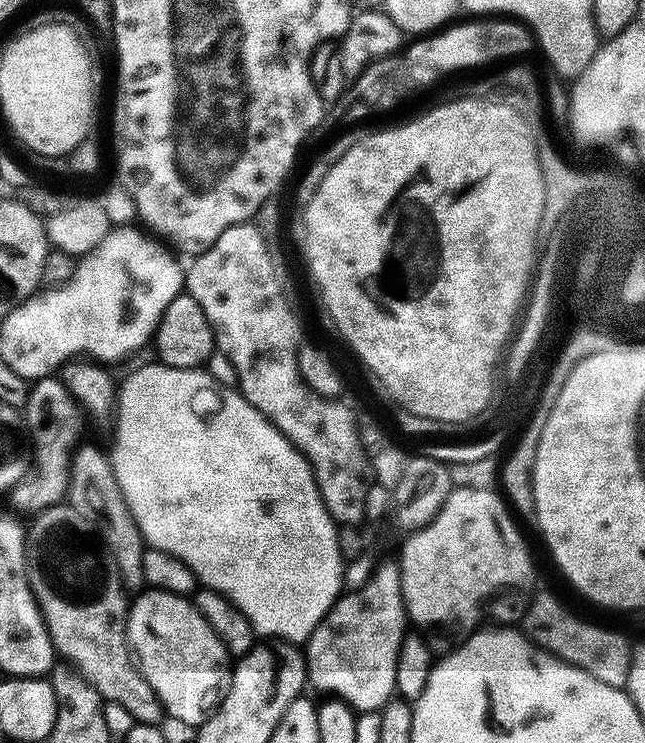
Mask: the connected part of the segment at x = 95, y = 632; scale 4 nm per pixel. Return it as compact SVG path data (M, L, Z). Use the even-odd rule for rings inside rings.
M67 503L53 504L45 508L33 522L32 528L27 529L28 537L28 581L32 593L36 595L36 604L44 615L44 624L52 639L52 647L77 672L81 672L98 690L98 694L106 702L118 702L135 718L137 724L160 724L165 719L164 707L156 692L134 663L133 653L128 643L128 610L129 597L126 595L124 584L120 581L118 566L107 548L91 531L84 532L85 525L78 513Z

